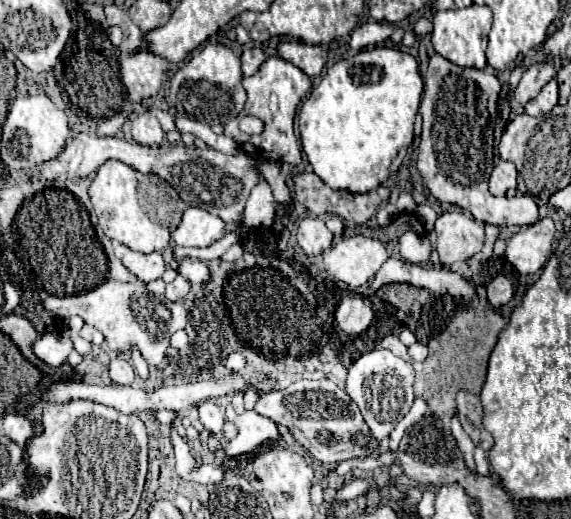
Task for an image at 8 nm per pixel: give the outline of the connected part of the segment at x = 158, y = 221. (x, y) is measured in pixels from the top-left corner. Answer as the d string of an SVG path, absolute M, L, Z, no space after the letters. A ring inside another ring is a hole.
M108 160L98 168L90 186L90 200L104 234L144 254L162 252L170 246L170 234L178 228L186 208L186 202L168 182L162 182L156 174L142 174L118 160Z

